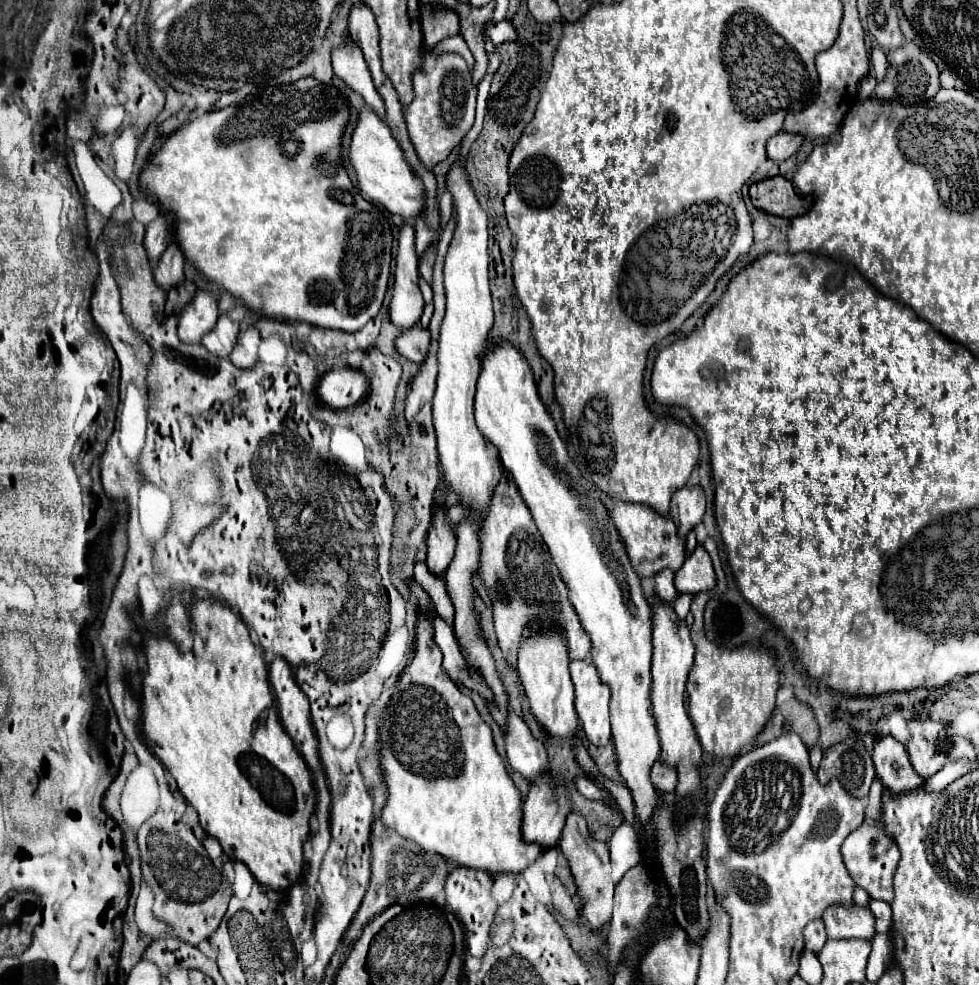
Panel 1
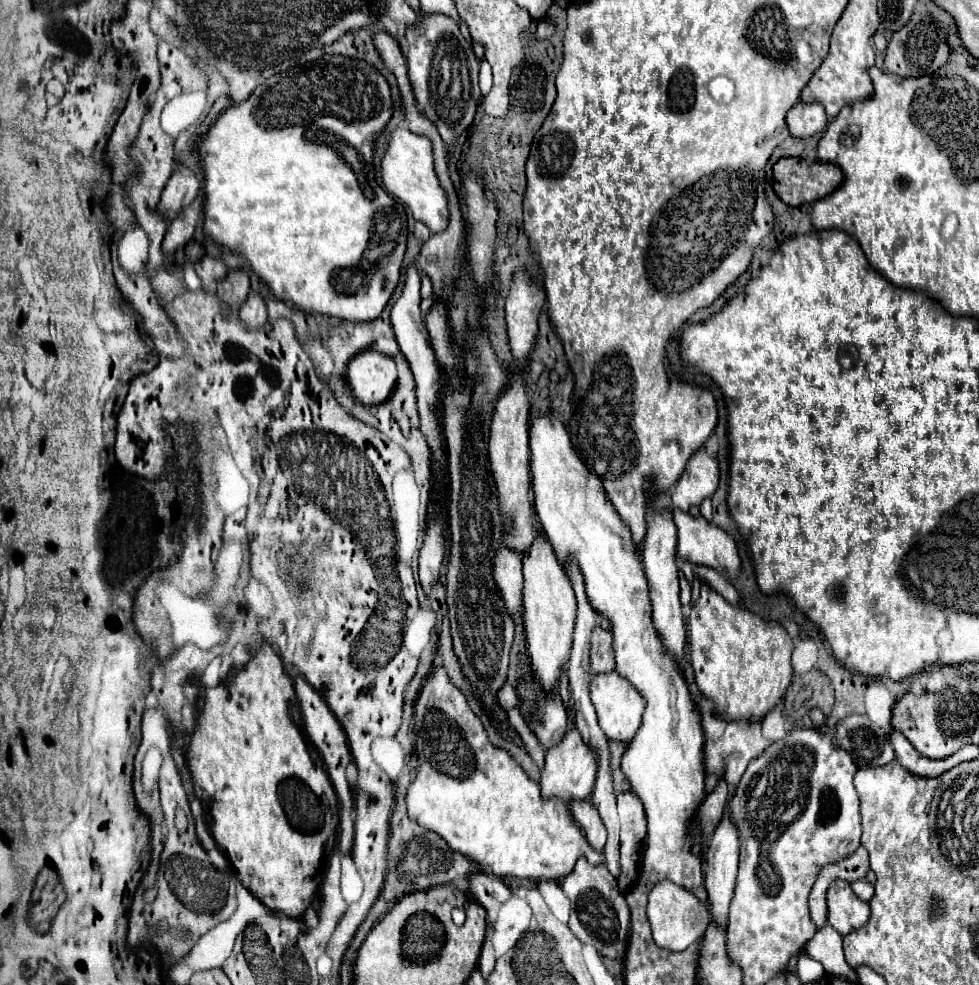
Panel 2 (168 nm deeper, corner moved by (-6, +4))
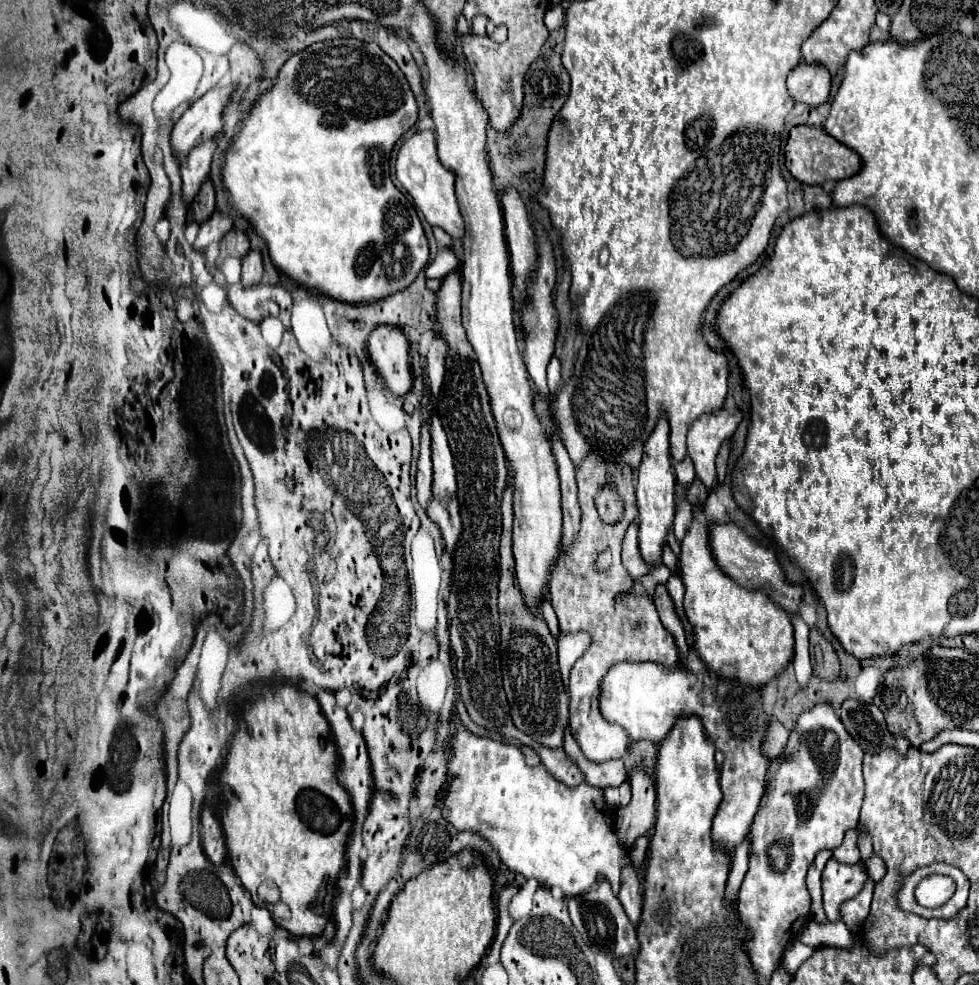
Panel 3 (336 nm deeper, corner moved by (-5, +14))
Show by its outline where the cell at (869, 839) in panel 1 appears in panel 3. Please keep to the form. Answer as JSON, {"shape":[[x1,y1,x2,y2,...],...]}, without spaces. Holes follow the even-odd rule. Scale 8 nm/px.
{"shape":[[849,830,843,844,833,850,833,858,843,862,843,864,857,864,861,860,859,856,859,846,857,846,857,830]]}

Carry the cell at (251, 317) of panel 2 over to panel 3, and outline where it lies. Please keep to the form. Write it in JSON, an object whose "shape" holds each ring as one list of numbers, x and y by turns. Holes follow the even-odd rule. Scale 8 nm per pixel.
{"shape":[[251,250,243,258,243,270,241,270,241,284,245,288,257,286,263,280,263,262,261,262,261,252]]}

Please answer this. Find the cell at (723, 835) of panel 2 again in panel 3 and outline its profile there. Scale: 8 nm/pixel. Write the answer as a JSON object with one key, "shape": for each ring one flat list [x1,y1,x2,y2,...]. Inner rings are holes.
{"shape":[[655,662,615,664,601,680,599,710,607,722,619,724,633,740,651,742,663,740,679,714,697,714,703,720,707,736,715,740,715,746,725,754,719,778,723,800,713,818,713,844,715,848,731,854,743,842,763,796,767,758,759,752,759,744,763,740,769,714,765,714,759,704,761,690,709,676,713,674,707,670,699,674,681,666,665,670]]}

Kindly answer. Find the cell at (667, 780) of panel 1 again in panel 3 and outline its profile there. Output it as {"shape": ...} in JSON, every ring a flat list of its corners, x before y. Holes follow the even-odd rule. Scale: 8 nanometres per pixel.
{"shape":[[769,718,769,726,763,738,763,756,769,758,779,756,787,744,787,738,789,738,789,730,777,718]]}

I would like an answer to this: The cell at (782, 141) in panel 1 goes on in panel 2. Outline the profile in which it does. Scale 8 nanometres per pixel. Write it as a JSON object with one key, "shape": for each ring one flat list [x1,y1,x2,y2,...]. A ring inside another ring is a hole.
{"shape":[[798,100,788,116,786,116,790,134,794,138,810,138,818,132,826,130,826,112,824,106,820,106,820,102,812,102,812,104,804,104,802,100]]}

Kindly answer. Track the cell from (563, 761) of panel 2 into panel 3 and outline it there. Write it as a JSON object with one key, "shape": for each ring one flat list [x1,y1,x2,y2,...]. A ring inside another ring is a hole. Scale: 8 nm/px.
{"shape":[[587,458,577,468,577,486,579,486,579,504,581,504,581,532,577,534,577,540,571,544,569,552,565,552,565,548,561,550,559,566,555,566,555,572,551,572,551,604,559,618,561,632,565,634,587,632,591,638,587,652,571,668,569,728,573,738,581,746,583,756,595,764,601,764,607,760,623,758,623,754,627,752,627,744,631,740,627,732,619,728,619,724,609,724,607,720,603,720,599,712,597,698,599,698,601,678,617,662,649,660,663,666,677,666,679,658,677,658,675,640,661,624,657,608,651,598,629,596,621,602,615,602,615,596,629,592,633,584,631,576,621,564,621,542,625,530,637,518,635,484,633,484,631,470,627,466,619,466,619,464,613,466,613,464,603,464,597,458],[607,466,613,468,611,474,607,474],[607,480,613,482,619,498,625,502,625,514,617,524,603,522,595,508,595,496,607,486],[605,550,611,550,613,562,607,570,595,570,595,560]]}

